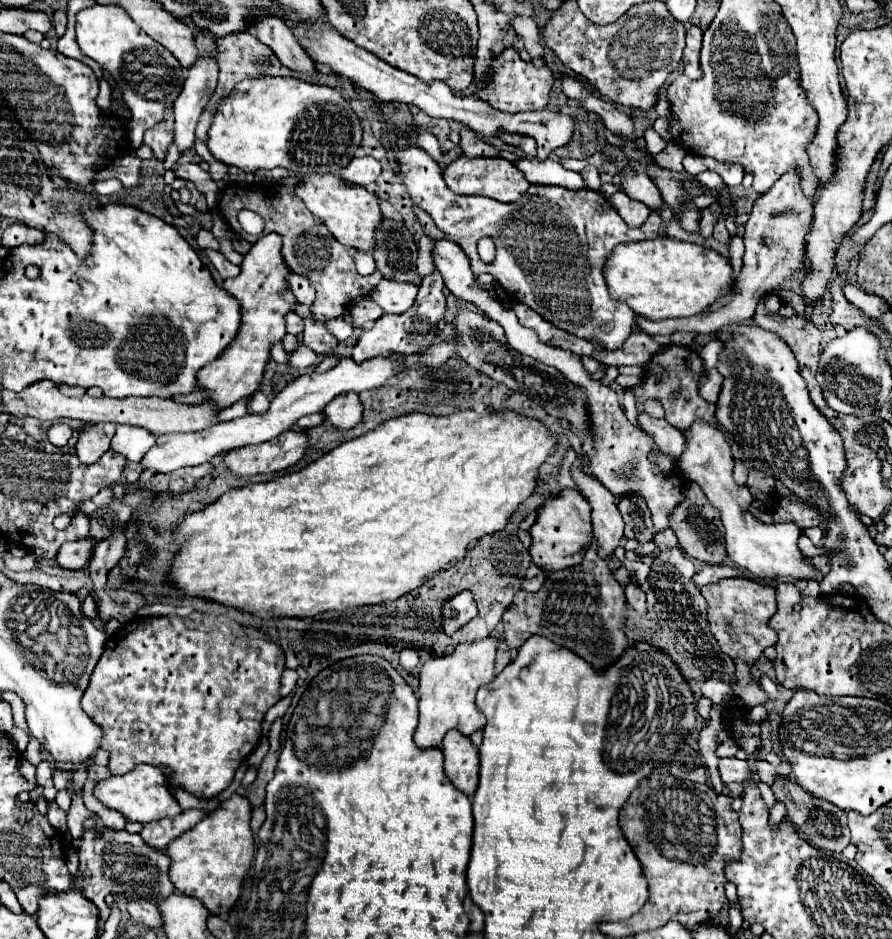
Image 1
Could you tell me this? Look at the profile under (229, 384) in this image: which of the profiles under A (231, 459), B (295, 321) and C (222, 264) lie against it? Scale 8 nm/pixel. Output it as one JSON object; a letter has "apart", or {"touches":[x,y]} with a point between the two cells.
{"A":"apart","B":{"touches":[285,321]},"C":{"touches":[234,276]}}

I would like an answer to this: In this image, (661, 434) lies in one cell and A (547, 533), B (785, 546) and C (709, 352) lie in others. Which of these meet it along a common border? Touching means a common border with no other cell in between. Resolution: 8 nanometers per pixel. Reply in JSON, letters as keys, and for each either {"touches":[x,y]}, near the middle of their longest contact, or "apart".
{"A":"apart","B":{"touches":[685,446]},"C":"apart"}

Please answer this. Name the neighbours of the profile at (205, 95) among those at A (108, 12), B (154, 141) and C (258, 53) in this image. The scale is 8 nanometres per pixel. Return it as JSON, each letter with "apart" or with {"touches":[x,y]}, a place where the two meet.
{"A":{"touches":[181,88]},"B":{"touches":[173,123]},"C":{"touches":[214,89]}}

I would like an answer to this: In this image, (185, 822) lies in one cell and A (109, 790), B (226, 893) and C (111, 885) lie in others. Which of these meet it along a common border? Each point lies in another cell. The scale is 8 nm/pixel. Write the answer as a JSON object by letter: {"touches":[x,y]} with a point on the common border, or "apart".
{"A":{"touches":[163,818]},"B":{"touches":[183,832]},"C":{"touches":[150,844]}}

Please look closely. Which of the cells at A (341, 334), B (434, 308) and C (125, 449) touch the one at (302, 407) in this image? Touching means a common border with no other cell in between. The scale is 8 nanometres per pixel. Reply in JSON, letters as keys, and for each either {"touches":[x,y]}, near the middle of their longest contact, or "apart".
{"A":"apart","B":{"touches":[390,353]},"C":{"touches":[148,450]}}

